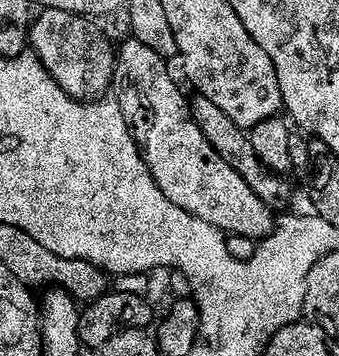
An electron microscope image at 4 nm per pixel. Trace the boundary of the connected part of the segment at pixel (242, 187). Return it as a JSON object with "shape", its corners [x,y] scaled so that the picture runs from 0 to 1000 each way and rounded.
{"shape":[[[369,110],[342,143],[342,202],[330,219],[336,275],[378,334],[389,382],[466,531],[478,531],[525,587],[549,587],[575,615],[608,621],[676,663],[711,660],[752,677],[788,671],[808,635],[802,584],[667,463],[619,396],[596,385],[596,362],[566,337],[558,270],[543,270],[507,225],[487,166],[466,160],[454,138],[419,126],[419,115]]]}

